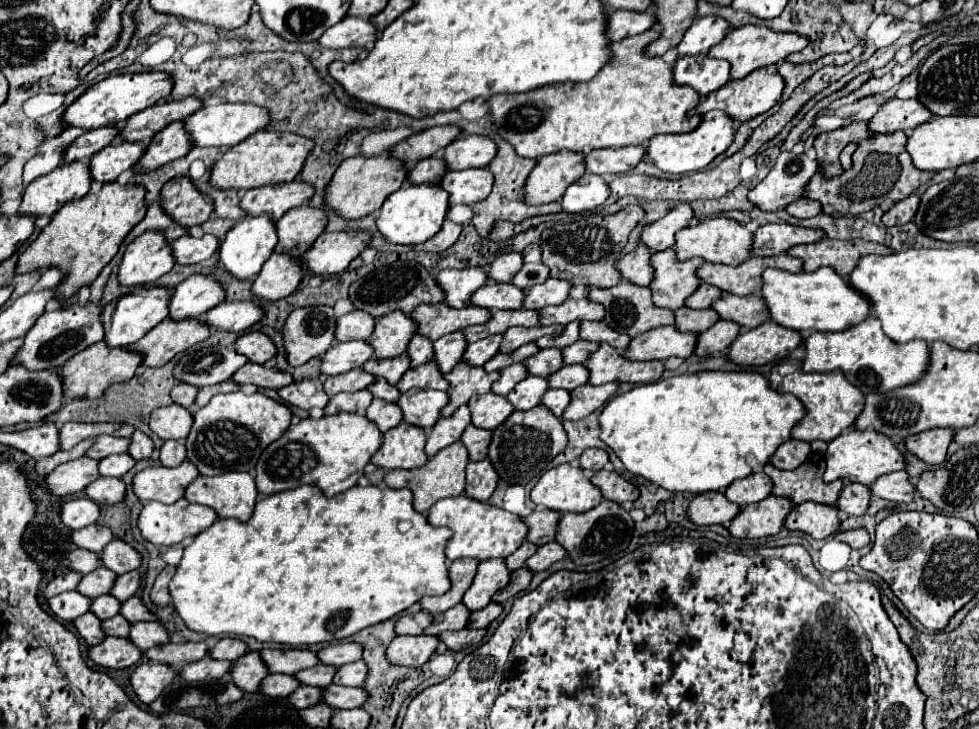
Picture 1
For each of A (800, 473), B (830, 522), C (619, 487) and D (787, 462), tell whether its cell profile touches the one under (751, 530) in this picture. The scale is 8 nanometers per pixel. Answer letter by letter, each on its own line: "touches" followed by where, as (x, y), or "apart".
A: touches (783, 496)
B: touches (786, 515)
C: apart
D: apart

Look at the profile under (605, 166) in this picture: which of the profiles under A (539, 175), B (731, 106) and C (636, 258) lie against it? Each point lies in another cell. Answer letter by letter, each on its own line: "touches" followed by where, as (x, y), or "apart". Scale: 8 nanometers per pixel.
A: touches (585, 162)
B: apart
C: apart

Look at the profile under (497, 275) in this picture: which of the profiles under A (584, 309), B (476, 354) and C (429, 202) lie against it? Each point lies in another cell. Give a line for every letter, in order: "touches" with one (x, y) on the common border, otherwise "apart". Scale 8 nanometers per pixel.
A: apart
B: apart
C: apart

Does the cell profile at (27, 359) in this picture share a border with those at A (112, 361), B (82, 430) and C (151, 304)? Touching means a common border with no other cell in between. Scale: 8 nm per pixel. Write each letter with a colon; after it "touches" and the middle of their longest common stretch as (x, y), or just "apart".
A: touches (81, 350)
B: apart
C: touches (102, 325)

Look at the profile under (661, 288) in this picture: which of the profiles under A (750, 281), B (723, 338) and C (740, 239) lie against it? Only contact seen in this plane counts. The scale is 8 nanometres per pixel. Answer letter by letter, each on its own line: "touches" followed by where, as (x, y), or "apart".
A: touches (695, 272)
B: apart
C: touches (686, 260)

